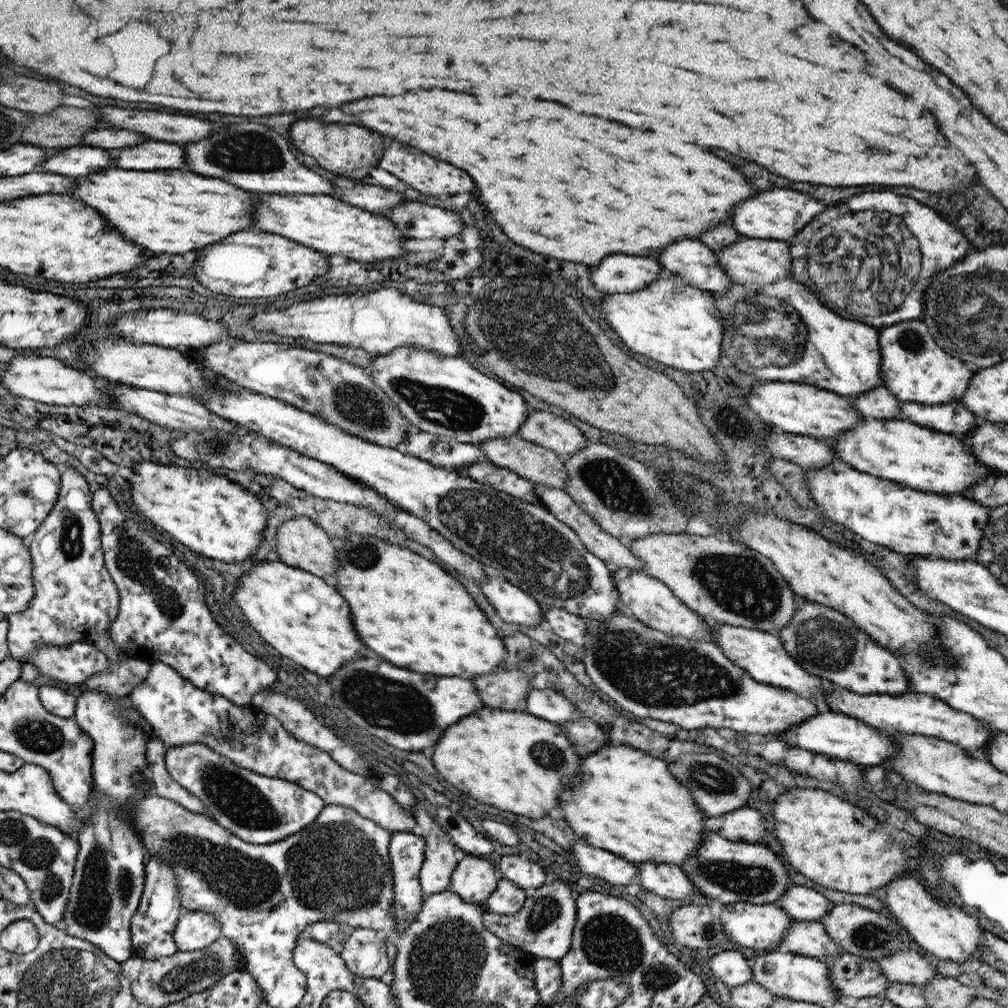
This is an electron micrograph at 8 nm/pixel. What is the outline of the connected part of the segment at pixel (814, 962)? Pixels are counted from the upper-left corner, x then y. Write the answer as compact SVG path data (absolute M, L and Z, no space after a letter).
M771 949L751 961L752 981L767 988L778 998L788 997L796 999L796 1001L822 1004L822 1006L831 998L834 998L835 1002L840 999L836 996L836 988L829 982L828 966L824 960L793 952L782 953L776 949Z

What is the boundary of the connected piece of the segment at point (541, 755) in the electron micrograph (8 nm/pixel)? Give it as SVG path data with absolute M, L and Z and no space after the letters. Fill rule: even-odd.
M484 706L444 730L434 746L432 762L440 776L444 776L462 792L470 794L474 800L520 816L542 818L546 810L556 808L556 794L560 792L560 786L566 786L572 780L574 772L578 770L580 756L572 750L570 738L556 723L541 720L527 714L525 710L494 710Z

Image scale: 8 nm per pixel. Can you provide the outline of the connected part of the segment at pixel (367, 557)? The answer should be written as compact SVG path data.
M372 534L349 535L344 544L336 548L336 590L348 598L356 634L360 634L360 640L370 650L394 666L422 674L462 676L466 672L466 676L478 676L503 666L508 652L504 650L502 640L496 636L494 626L486 620L472 596L452 576L414 551L410 552L409 548L389 543Z

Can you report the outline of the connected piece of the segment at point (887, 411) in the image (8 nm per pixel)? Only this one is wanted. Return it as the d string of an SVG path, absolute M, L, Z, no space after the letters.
M883 384L874 389L850 396L852 406L864 417L876 419L903 418L900 414L901 401L890 394L890 390Z

